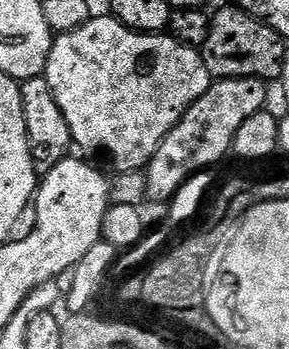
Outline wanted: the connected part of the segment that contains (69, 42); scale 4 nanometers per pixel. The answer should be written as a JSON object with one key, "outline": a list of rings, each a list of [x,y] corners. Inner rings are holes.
{"outline":[[[113,16],[91,17],[71,34],[59,34],[48,56],[45,78],[68,120],[74,146],[82,150],[103,150],[114,161],[115,171],[141,171],[150,165],[154,153],[168,132],[189,110],[190,105],[212,85],[208,68],[195,47],[171,38],[169,33],[138,34],[120,24]]]}

